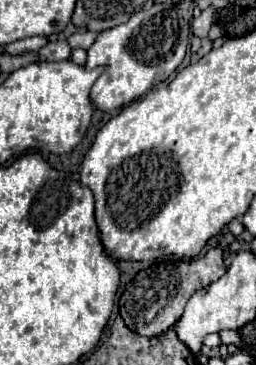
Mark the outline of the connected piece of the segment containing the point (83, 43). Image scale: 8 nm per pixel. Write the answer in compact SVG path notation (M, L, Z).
M86 31L86 33L74 33L74 35L68 37L68 45L70 45L72 49L74 49L74 47L88 49L90 43L94 43L94 39L96 39L96 33L90 33L90 31Z

